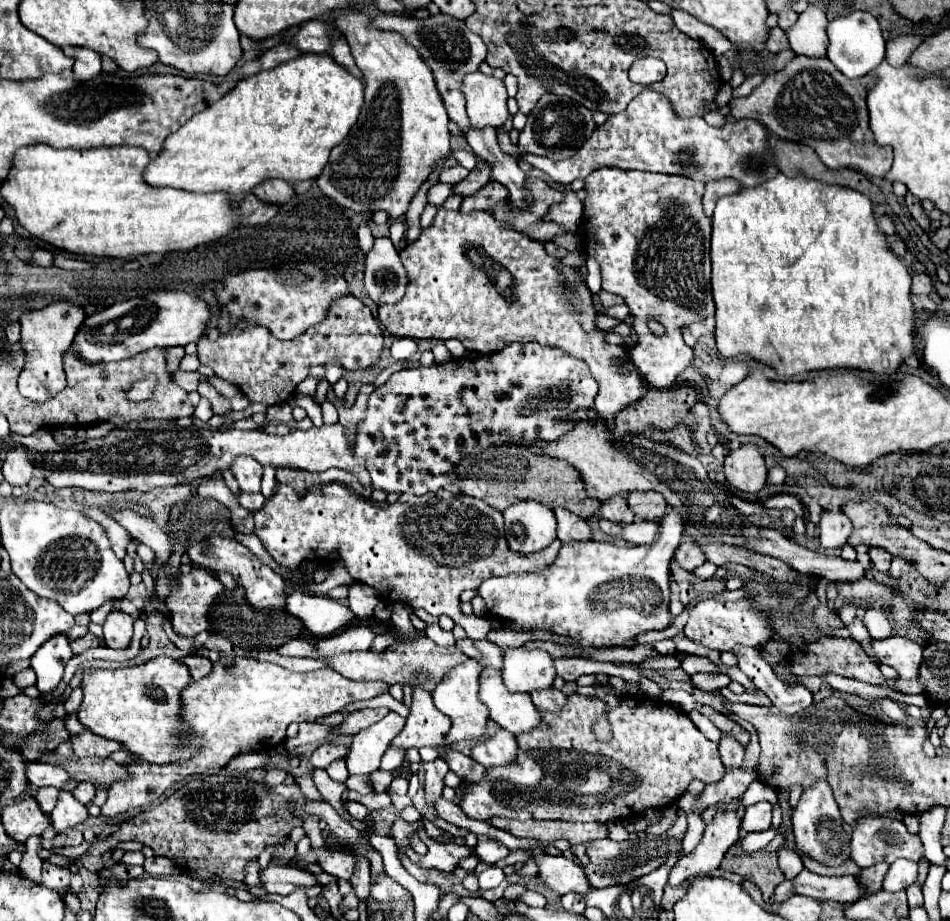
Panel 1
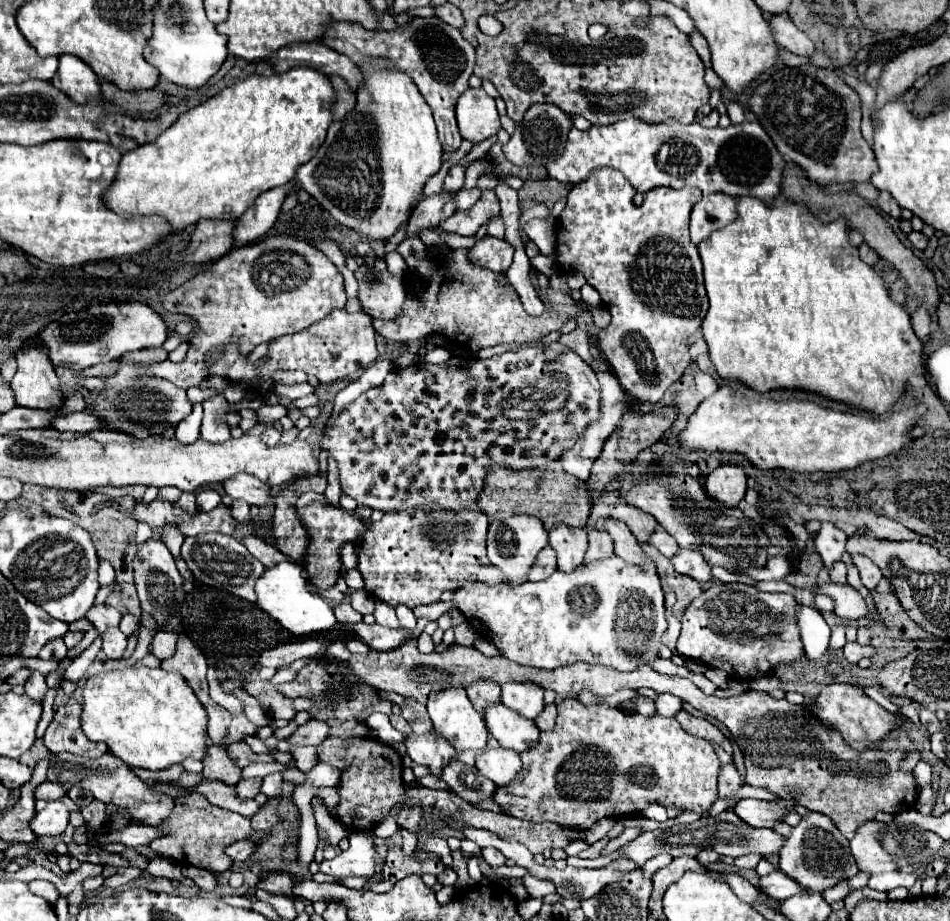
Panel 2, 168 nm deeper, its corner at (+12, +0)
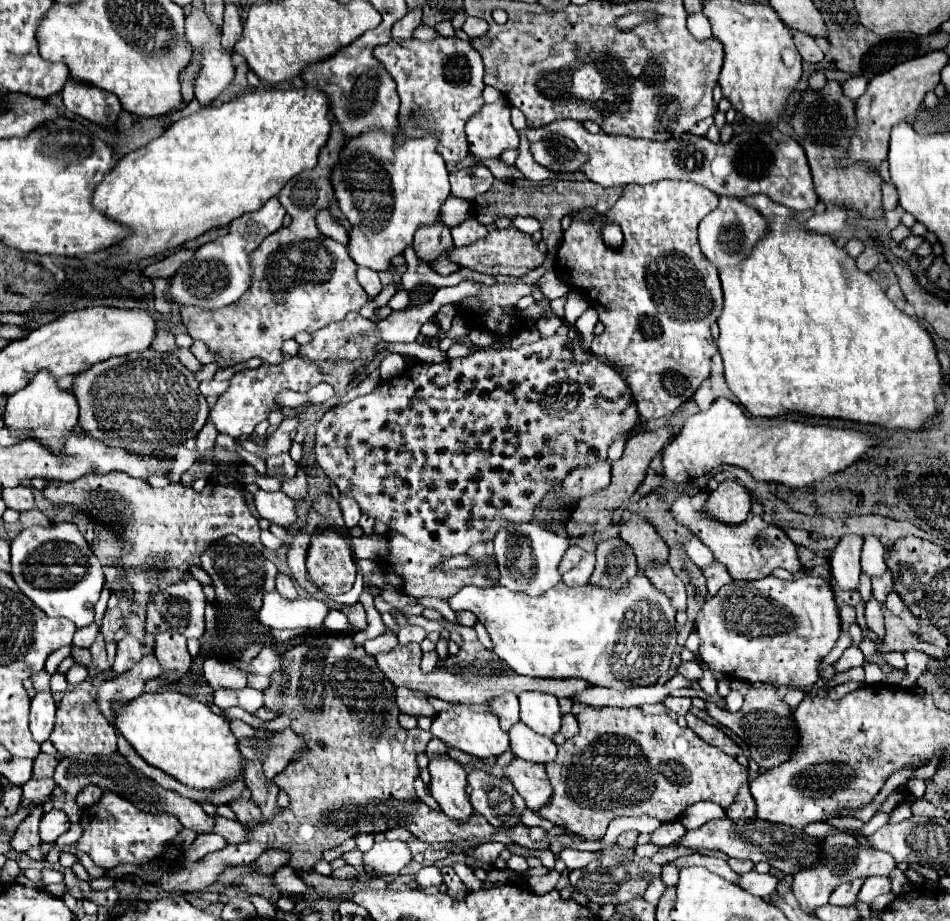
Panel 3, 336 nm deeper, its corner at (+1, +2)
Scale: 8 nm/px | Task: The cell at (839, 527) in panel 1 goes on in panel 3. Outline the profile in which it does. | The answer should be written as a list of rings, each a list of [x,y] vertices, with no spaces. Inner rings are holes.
[[[845,535],[839,539],[833,555],[829,557],[831,575],[837,587],[841,589],[857,589],[859,587],[859,555],[863,547],[863,537],[859,535]]]

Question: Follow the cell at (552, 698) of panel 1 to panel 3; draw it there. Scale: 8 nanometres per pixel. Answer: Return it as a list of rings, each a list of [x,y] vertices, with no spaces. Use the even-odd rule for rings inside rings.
[[[567,713],[567,715],[563,715],[563,721],[561,721],[561,729],[559,729],[559,733],[555,733],[553,741],[555,741],[557,745],[561,745],[561,743],[565,741],[565,739],[573,737],[573,735],[575,735],[577,731],[579,731],[579,727],[577,727],[577,721],[575,721],[575,715]]]

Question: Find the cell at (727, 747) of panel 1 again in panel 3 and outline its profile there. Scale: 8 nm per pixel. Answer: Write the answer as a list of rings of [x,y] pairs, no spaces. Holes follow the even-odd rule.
[[[749,783],[741,785],[733,805],[727,809],[727,817],[733,821],[755,817],[755,803],[753,803],[753,797],[749,795]]]

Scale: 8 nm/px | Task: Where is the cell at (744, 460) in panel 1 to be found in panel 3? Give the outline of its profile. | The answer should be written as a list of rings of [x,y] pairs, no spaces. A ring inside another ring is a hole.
[[[737,479],[723,481],[715,491],[709,493],[705,511],[707,515],[713,515],[713,519],[737,525],[745,521],[751,511],[751,495]]]

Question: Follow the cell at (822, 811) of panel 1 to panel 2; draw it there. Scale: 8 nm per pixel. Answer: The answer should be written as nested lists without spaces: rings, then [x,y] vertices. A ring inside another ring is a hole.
[[[808,813],[802,821],[792,827],[792,835],[786,839],[780,851],[780,871],[794,877],[798,885],[810,889],[810,893],[822,893],[834,887],[838,881],[854,877],[860,869],[850,853],[848,839],[836,829],[836,825],[822,813]]]

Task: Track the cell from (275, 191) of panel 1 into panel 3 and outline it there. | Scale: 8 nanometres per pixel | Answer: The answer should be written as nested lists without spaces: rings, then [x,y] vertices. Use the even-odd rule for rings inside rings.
[[[277,197],[269,199],[259,211],[245,213],[231,221],[229,233],[219,237],[197,249],[195,257],[177,271],[177,277],[171,279],[171,299],[181,305],[199,305],[203,309],[217,309],[237,301],[249,289],[249,253],[255,251],[261,241],[275,233],[283,225],[285,209]],[[217,267],[225,271],[225,275],[217,275]]]

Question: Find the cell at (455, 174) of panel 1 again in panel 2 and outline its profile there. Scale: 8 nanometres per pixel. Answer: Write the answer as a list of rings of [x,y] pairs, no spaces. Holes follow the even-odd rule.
[[[454,165],[454,167],[448,171],[446,179],[444,179],[444,189],[446,189],[446,191],[460,191],[460,189],[464,187],[464,171],[466,171],[466,167]]]

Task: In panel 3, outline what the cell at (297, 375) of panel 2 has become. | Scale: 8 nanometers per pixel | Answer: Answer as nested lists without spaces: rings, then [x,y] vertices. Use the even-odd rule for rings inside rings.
[[[331,115],[331,137],[321,149],[317,167],[293,177],[279,193],[279,201],[293,221],[289,227],[281,227],[273,235],[265,237],[249,255],[251,287],[241,295],[241,299],[211,311],[181,305],[183,327],[193,339],[201,339],[215,357],[213,363],[201,365],[201,369],[193,373],[199,383],[213,379],[219,369],[233,367],[253,357],[259,357],[269,365],[283,363],[283,341],[299,332],[311,334],[333,321],[341,321],[349,311],[359,311],[367,303],[367,293],[357,283],[357,265],[349,257],[347,247],[321,235],[315,225],[317,209],[327,207],[335,197],[329,183],[329,171],[331,165],[337,163],[343,141],[345,133],[335,115]]]

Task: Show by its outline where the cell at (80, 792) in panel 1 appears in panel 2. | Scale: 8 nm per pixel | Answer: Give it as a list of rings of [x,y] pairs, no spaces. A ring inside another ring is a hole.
[[[42,781],[36,789],[34,789],[34,797],[36,799],[46,799],[46,801],[56,801],[60,797],[64,797],[66,791],[58,785],[58,783],[52,783],[52,781]]]

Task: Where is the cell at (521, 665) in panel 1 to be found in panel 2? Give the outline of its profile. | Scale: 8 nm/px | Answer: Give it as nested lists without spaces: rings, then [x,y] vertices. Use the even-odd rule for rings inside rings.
[[[508,681],[502,685],[502,701],[508,709],[534,721],[544,709],[544,689],[534,683]]]

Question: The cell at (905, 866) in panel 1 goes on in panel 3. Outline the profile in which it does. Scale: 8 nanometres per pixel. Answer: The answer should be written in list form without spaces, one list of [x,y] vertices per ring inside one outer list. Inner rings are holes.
[[[869,877],[869,879],[865,879],[865,885],[861,887],[859,901],[871,903],[873,897],[879,897],[879,895],[889,893],[889,891],[891,891],[891,879],[889,877]]]

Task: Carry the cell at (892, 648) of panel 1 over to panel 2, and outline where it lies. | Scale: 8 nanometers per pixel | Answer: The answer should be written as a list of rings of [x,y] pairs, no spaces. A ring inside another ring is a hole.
[[[846,643],[846,647],[844,647],[844,657],[846,657],[846,661],[848,663],[858,663],[862,657],[870,657],[870,655],[874,655],[876,653],[876,649],[874,647],[870,647],[870,645],[858,645],[858,643]]]

